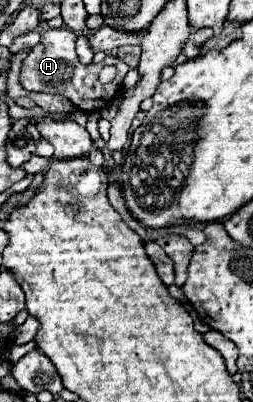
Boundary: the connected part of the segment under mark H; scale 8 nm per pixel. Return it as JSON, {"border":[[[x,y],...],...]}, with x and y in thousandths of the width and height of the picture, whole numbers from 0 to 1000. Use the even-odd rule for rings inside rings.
{"border":[[[233,70],[233,75],[170,80],[162,104],[138,119],[123,119],[115,139],[91,149],[83,214],[99,224],[130,224],[130,229],[202,229],[202,234],[257,239],[328,279],[407,274],[462,239],[510,164],[462,139],[415,139],[415,149],[391,154],[391,159],[383,154],[328,159],[312,149],[312,139],[296,134],[296,100],[304,100],[304,85],[281,80],[281,75]],[[407,159],[447,159],[462,169],[462,194],[439,209],[399,209],[391,204],[391,179],[399,179]]]}

